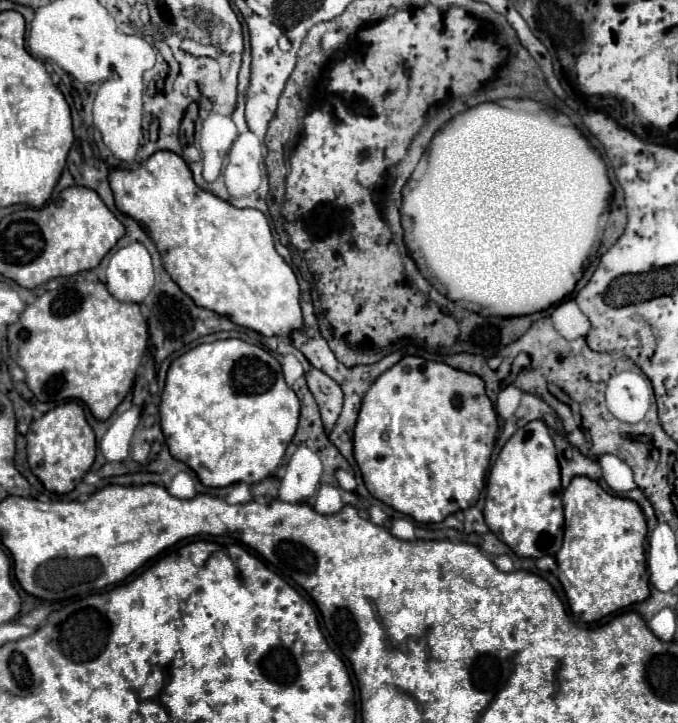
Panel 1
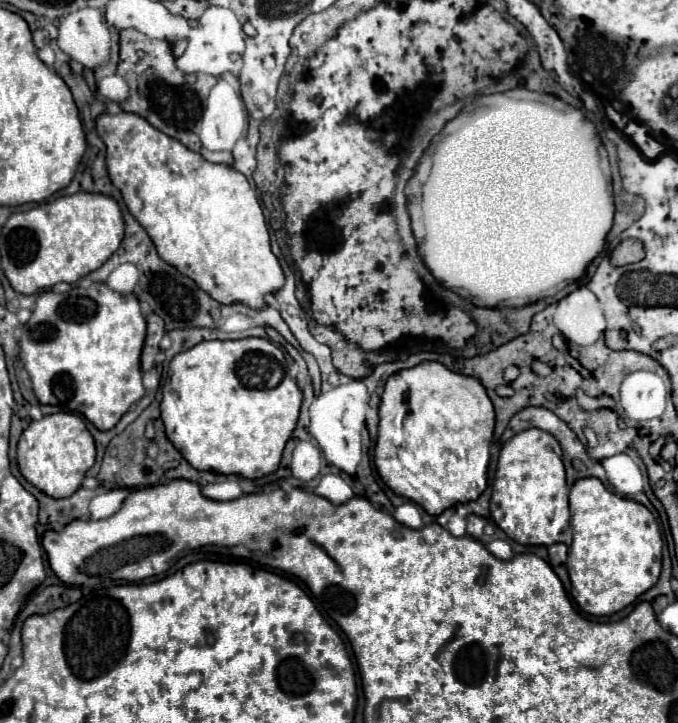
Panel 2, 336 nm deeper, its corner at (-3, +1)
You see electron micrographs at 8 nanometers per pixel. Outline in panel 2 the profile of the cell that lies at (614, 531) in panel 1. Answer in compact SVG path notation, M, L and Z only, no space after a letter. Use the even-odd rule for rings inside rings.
M578 479L570 490L570 527L574 539L568 549L566 569L572 581L572 597L588 615L612 615L634 603L644 591L654 587L662 569L662 537L654 515L632 499L608 491L600 479Z

